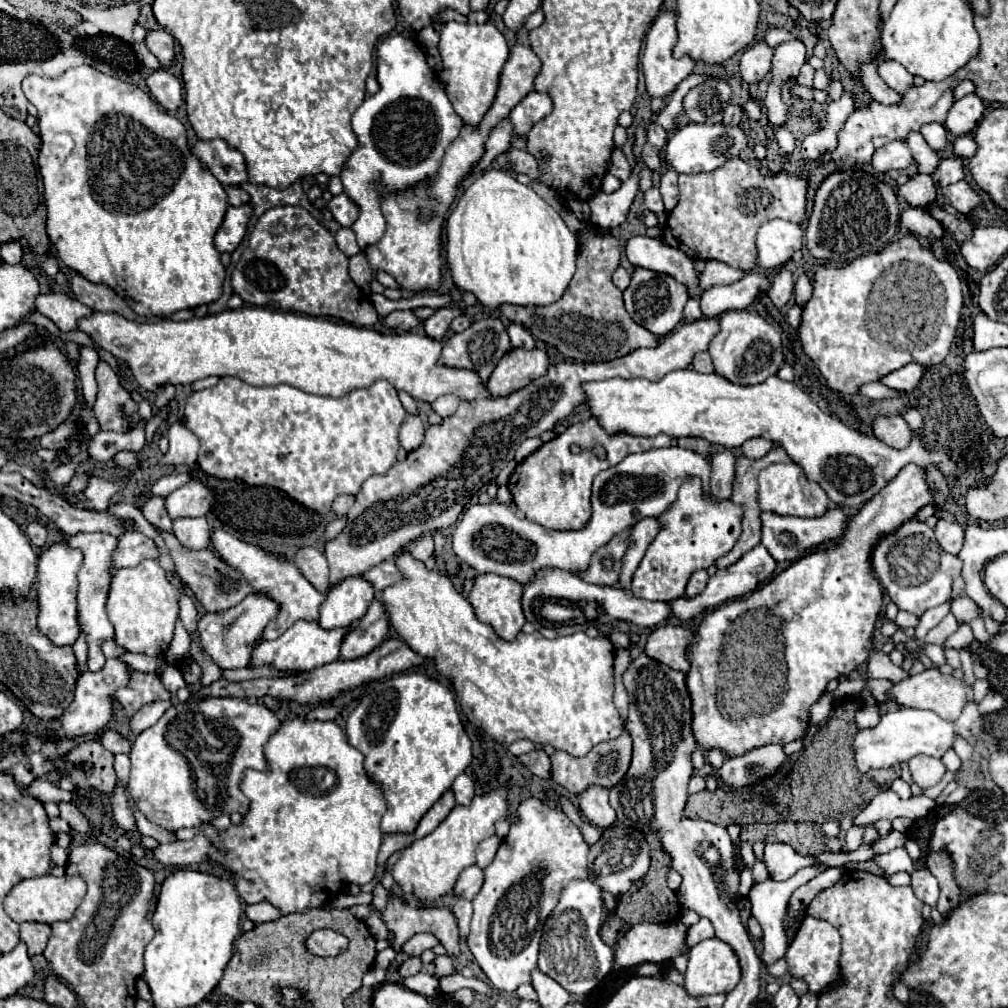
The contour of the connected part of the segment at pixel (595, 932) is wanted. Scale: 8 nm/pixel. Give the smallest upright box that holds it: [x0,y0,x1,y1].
[539,881,615,995]

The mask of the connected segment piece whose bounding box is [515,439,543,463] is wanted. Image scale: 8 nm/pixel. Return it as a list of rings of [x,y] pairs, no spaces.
[[[525,439],[525,441],[519,445],[517,453],[515,453],[515,461],[521,463],[525,457],[529,457],[533,451],[537,451],[541,445],[543,445],[541,439]]]

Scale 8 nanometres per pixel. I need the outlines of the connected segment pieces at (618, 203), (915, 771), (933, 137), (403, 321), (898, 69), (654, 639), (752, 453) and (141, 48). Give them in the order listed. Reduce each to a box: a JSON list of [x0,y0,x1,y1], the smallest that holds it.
[[589,165,639,227],[909,755,945,787],[921,123,949,151],[383,311,419,333],[879,59,913,95],[645,623,693,673],[741,437,773,459],[132,42,161,71]]

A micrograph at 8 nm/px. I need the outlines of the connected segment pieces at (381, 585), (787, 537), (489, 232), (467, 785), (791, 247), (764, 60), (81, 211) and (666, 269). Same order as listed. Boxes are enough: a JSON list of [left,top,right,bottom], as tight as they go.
[[363,559,403,591],[761,507,847,561],[447,169,577,309],[453,773,475,805],[757,219,803,269],[741,41,773,85],[23,65,227,317],[625,237,705,299]]

